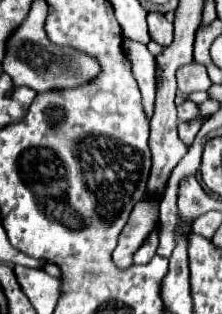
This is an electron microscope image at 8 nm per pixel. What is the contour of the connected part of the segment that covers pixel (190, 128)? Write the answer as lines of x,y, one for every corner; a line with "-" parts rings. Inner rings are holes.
198,117
198,119
194,119
194,121
188,121
188,123
180,123
178,125
178,135
180,135
180,139
184,141
184,145
188,145
188,147
192,147
192,143
194,143
194,137
196,137
196,133
198,133
198,129
202,127
202,117

